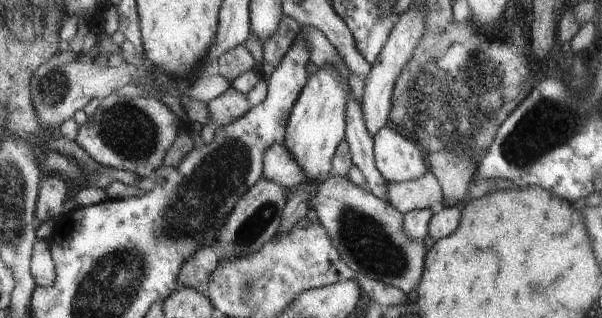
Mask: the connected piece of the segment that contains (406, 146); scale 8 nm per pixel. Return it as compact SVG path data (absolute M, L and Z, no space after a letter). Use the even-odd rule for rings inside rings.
M386 125L373 135L375 164L386 182L400 183L422 177L428 167L422 159L422 146Z

